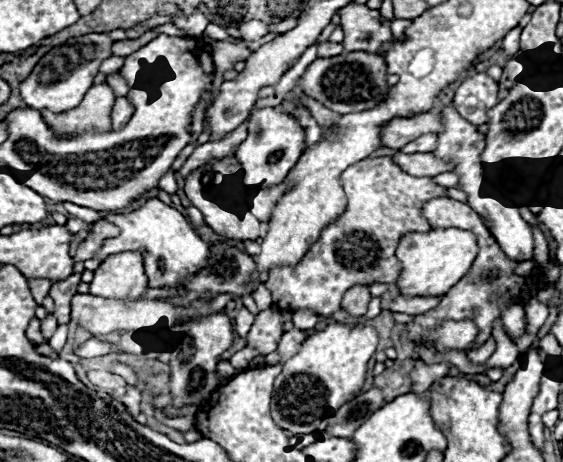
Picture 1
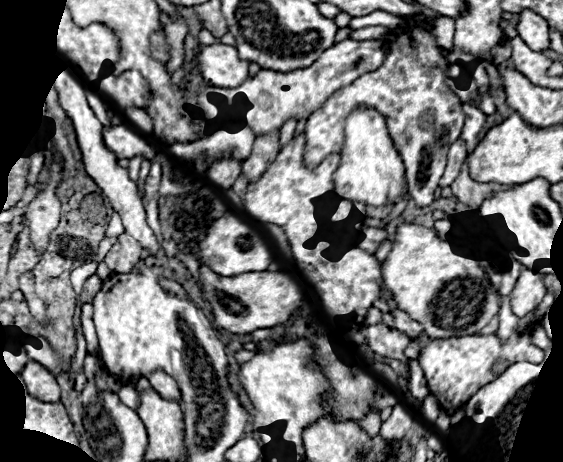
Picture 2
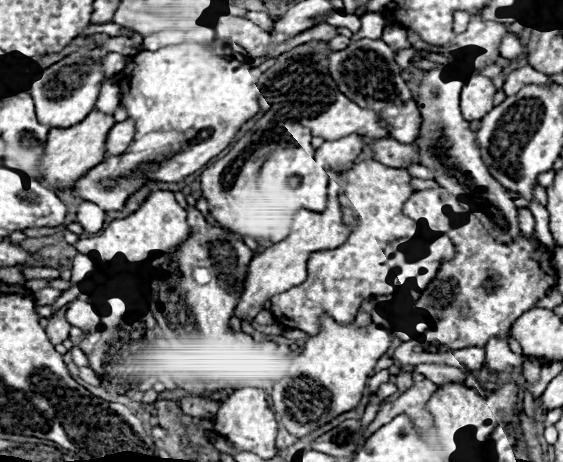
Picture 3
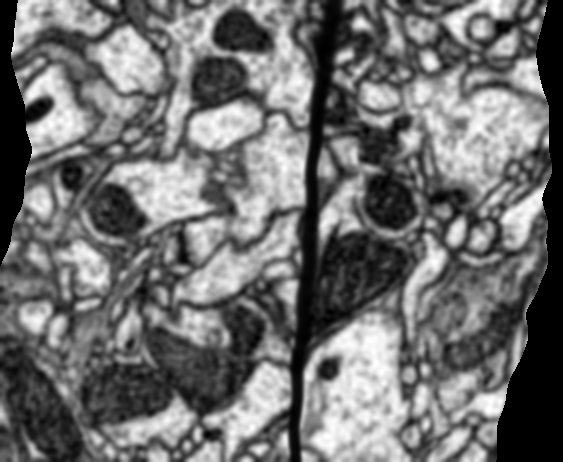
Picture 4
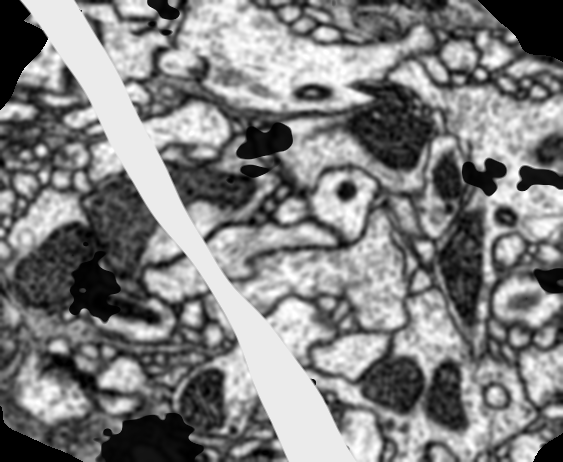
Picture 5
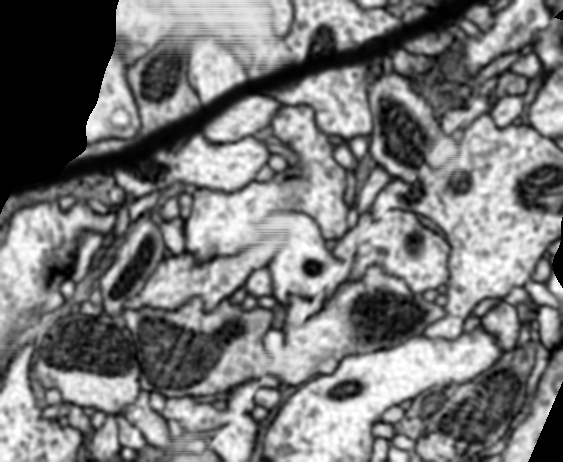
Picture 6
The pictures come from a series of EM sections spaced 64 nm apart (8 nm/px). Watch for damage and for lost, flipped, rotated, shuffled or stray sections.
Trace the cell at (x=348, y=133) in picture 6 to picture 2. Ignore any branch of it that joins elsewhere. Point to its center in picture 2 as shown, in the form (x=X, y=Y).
(x=409, y=85)

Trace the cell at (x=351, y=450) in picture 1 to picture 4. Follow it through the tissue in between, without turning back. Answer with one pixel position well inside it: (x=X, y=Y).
(x=38, y=197)

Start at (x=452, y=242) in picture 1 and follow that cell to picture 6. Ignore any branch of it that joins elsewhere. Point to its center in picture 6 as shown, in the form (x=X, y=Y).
(x=239, y=112)

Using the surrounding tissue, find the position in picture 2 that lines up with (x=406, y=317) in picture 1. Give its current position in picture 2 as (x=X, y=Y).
(x=410, y=191)

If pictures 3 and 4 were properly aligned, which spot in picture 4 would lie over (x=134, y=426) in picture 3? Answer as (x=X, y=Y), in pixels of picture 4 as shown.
(x=52, y=375)

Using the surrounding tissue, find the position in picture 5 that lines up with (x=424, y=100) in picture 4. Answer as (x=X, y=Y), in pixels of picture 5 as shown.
(x=531, y=218)

